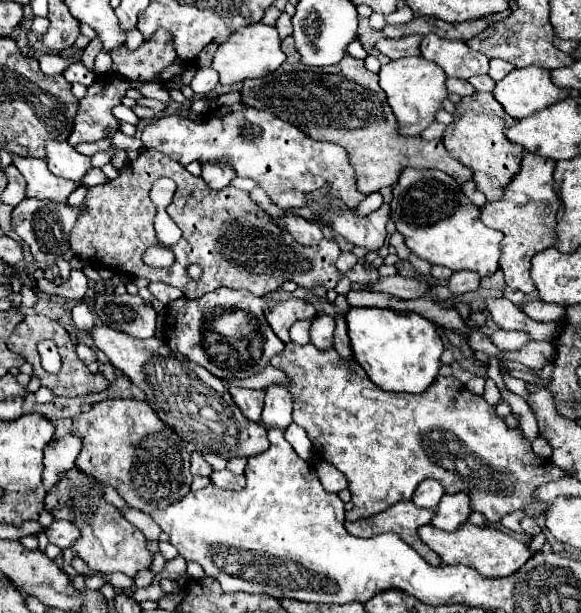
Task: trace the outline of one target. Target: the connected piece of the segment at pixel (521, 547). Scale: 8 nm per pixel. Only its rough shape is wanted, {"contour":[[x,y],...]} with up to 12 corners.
{"contour":[[471,522],[457,532],[433,524],[419,536],[445,564],[485,578],[509,576],[529,546]]}

